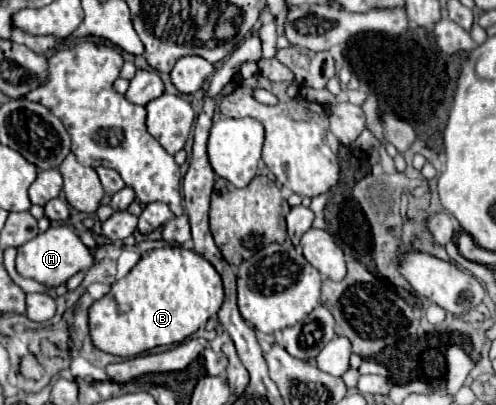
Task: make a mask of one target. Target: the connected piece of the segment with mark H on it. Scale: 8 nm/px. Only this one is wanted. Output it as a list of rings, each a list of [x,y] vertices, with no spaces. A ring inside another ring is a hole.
[[[54,224],[44,234],[38,234],[32,242],[26,242],[24,246],[20,246],[18,258],[16,258],[16,270],[22,276],[34,278],[36,282],[40,282],[48,288],[66,284],[68,278],[72,278],[78,272],[86,272],[92,266],[94,266],[92,250],[78,238],[76,232],[72,232],[64,224]]]

